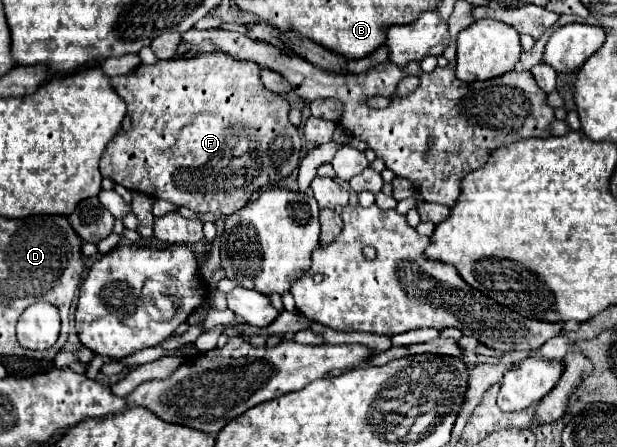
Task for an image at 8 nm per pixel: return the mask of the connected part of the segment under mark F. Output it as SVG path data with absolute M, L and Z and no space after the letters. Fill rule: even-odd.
M213 54L213 56L199 56L193 60L163 60L157 62L153 66L141 64L139 68L135 68L129 74L123 76L115 76L111 78L111 88L125 100L127 104L127 116L131 118L131 128L129 130L119 130L115 134L115 138L107 144L103 156L101 156L101 174L105 178L111 178L115 184L125 186L131 192L141 192L147 194L151 198L163 198L169 200L177 206L185 206L193 212L213 212L213 214L233 214L239 208L243 208L251 194L257 190L263 190L271 184L277 184L281 178L289 176L295 166L299 166L299 152L301 152L301 136L299 130L289 122L287 114L291 110L287 98L269 92L261 80L259 80L259 66L255 64L241 64L239 60L229 60L229 56L221 56L221 54Z

